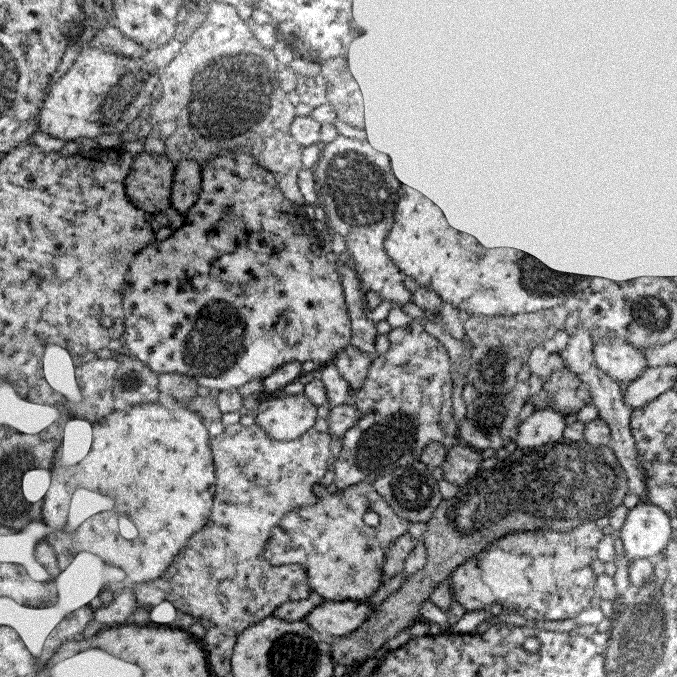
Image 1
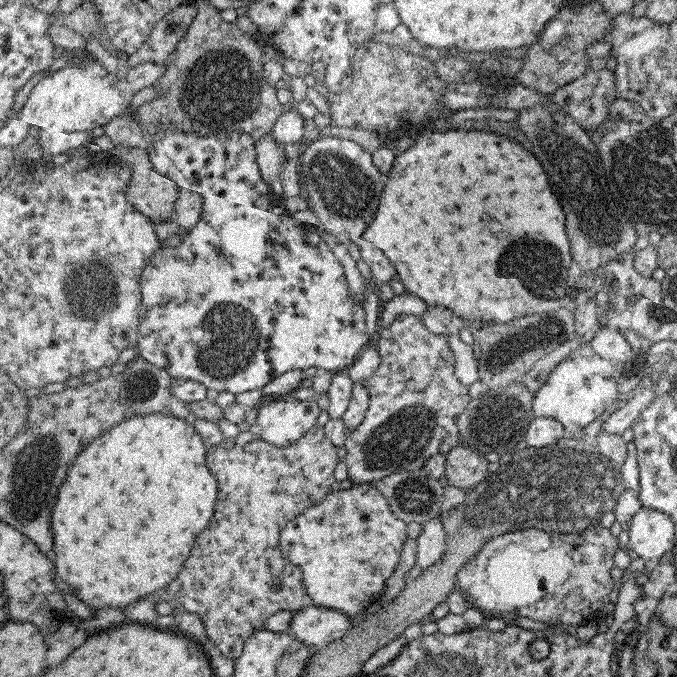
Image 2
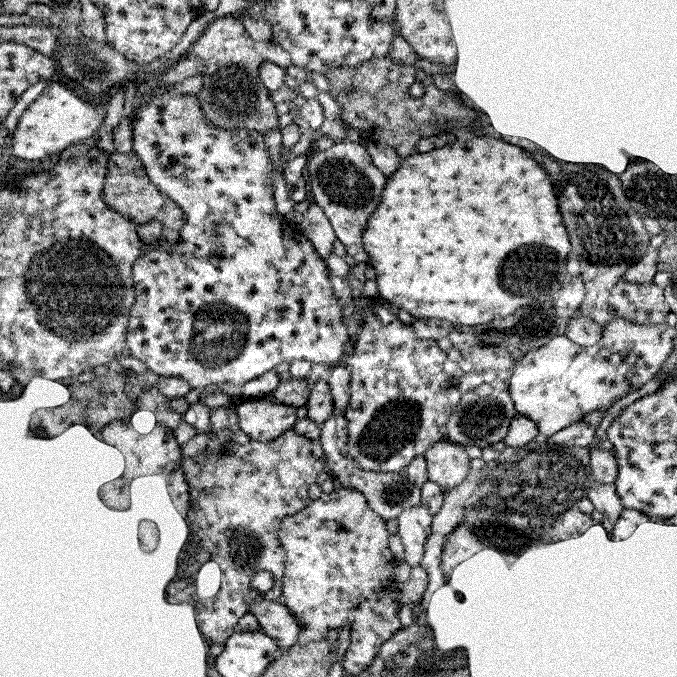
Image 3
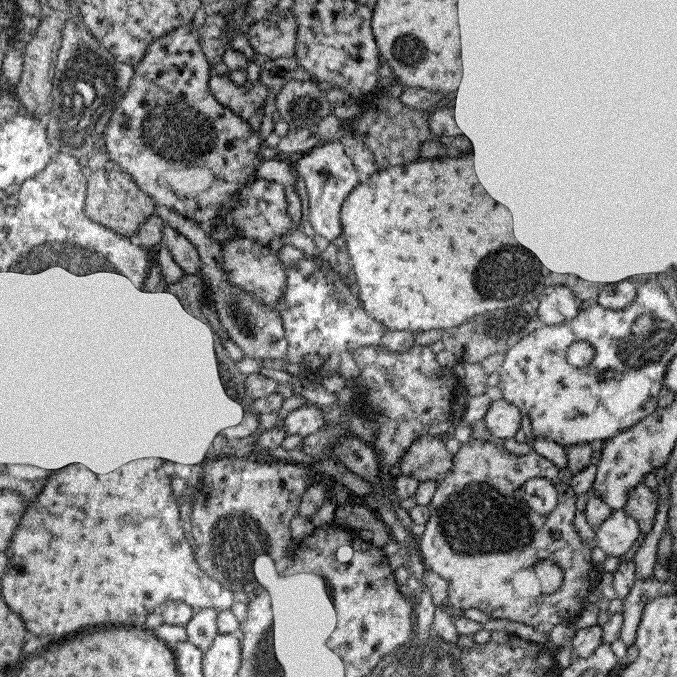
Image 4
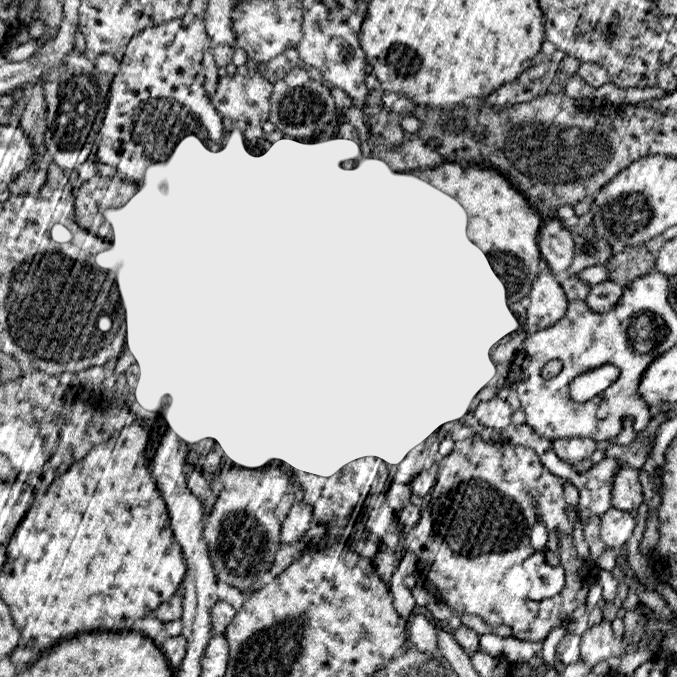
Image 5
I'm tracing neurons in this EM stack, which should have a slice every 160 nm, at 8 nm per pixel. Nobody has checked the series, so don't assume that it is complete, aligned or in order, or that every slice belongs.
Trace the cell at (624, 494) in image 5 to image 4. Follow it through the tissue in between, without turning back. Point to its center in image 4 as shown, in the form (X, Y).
(642, 503)

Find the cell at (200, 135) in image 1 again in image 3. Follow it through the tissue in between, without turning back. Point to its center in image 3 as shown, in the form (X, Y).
(233, 97)

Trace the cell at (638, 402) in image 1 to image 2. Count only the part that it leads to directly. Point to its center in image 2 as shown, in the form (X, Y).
(623, 418)

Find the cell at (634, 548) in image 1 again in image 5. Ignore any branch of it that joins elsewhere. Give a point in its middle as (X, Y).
(616, 530)

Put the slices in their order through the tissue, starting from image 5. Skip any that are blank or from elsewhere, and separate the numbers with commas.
5, 4, 3, 2, 1

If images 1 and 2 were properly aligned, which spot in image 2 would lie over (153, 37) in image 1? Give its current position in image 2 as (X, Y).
(141, 34)

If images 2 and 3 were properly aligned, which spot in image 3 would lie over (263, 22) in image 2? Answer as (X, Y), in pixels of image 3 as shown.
(275, 25)

